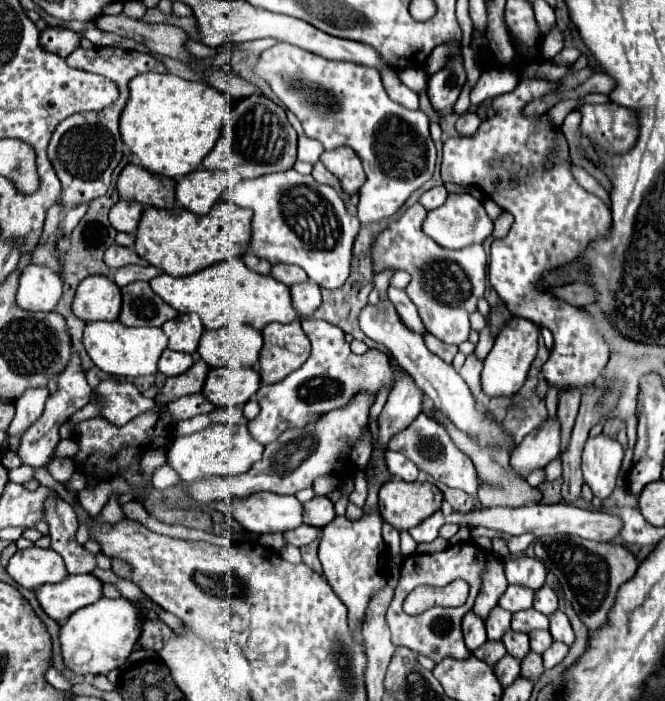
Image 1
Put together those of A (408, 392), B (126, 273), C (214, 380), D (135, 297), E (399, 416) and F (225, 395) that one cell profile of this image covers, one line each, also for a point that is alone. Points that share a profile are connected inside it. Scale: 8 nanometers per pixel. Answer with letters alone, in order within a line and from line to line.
A E
B
C F
D

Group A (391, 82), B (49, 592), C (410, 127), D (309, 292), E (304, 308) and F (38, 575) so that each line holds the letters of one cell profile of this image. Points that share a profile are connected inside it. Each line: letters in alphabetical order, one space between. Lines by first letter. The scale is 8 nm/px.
A
B
C
D E
F

